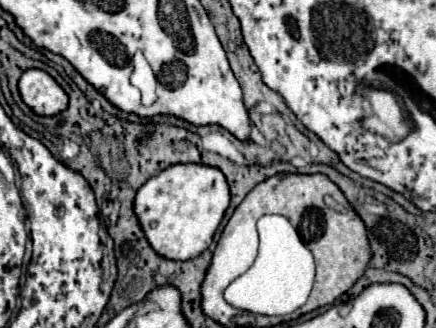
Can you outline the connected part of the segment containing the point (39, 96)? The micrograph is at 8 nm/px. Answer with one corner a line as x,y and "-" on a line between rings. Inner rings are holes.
26,70
18,82
20,96
38,116
56,116
68,108
68,96
44,70

